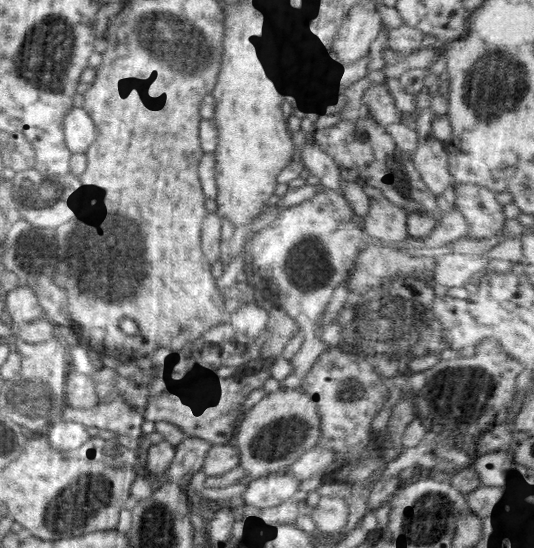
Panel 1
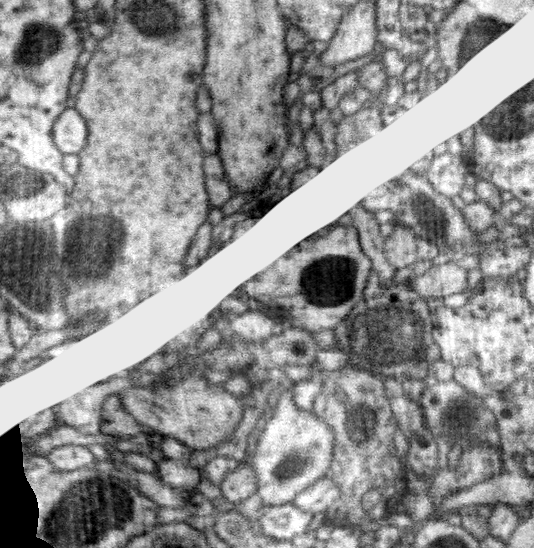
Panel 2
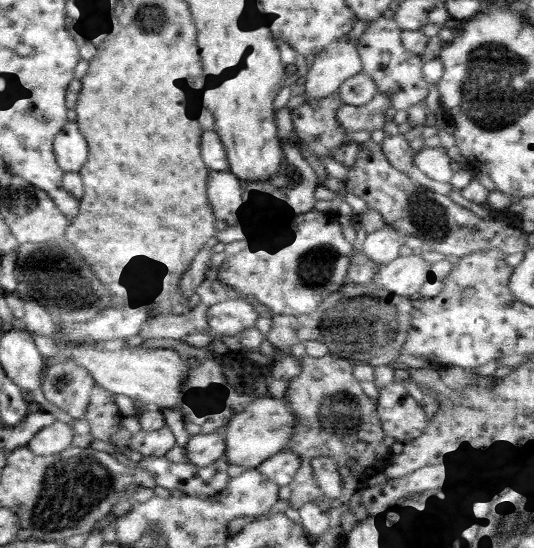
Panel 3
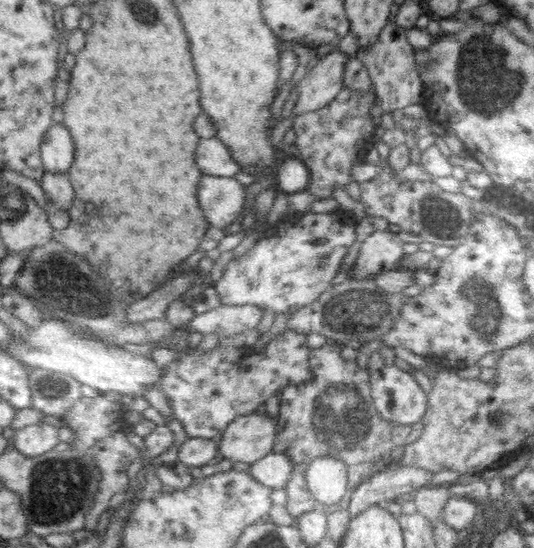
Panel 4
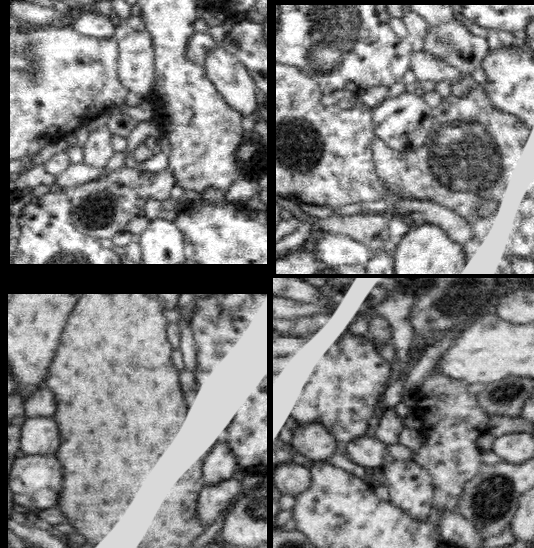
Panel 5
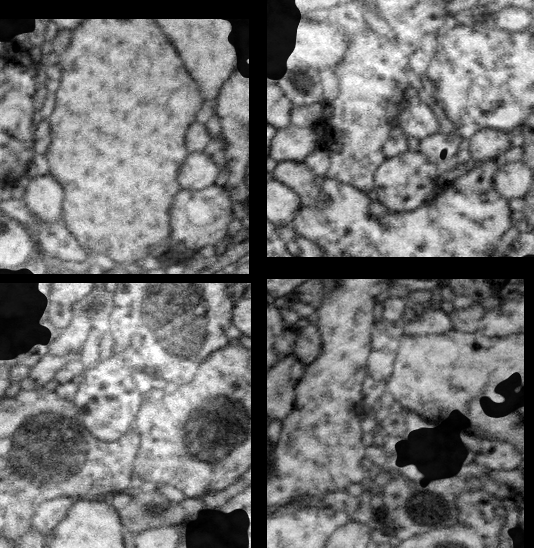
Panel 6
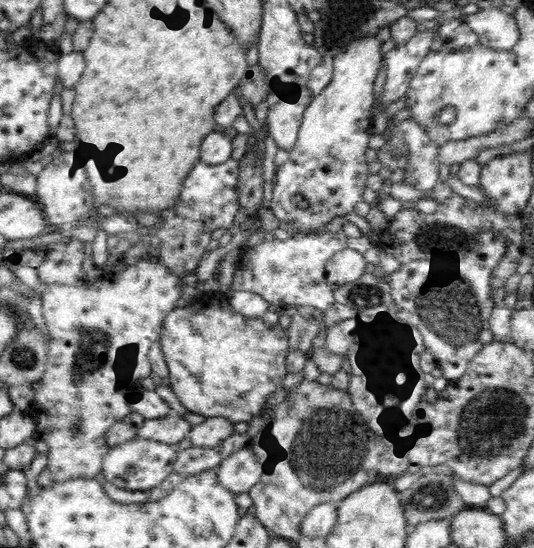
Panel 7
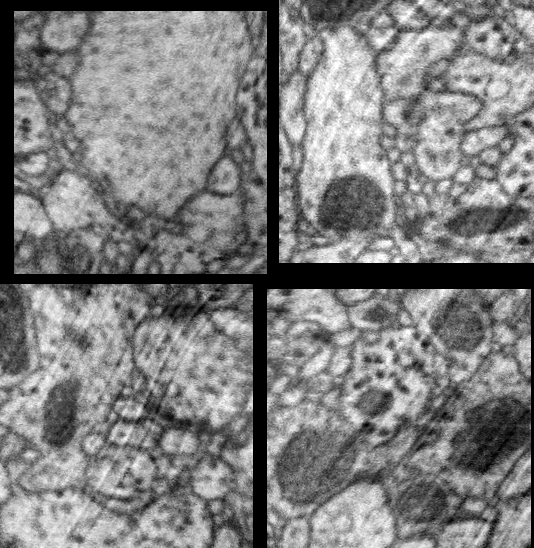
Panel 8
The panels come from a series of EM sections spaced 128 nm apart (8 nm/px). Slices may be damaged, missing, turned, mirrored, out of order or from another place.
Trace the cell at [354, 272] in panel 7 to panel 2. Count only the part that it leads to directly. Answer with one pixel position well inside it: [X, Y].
[399, 247]

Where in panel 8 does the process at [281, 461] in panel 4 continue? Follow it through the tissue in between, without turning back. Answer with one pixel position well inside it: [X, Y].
[211, 479]

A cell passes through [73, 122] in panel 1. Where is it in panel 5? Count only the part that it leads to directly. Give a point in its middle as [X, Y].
[220, 465]

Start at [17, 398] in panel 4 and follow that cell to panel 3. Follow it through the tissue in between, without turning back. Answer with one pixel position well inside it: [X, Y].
[21, 363]

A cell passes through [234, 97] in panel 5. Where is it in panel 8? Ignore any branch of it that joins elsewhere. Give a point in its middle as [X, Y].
[290, 112]

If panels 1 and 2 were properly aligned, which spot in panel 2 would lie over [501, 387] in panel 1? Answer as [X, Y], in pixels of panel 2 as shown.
[500, 416]

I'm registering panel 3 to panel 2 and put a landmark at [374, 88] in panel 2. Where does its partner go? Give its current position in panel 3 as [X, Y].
[373, 110]

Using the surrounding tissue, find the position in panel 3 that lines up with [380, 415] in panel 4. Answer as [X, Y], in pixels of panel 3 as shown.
[378, 423]

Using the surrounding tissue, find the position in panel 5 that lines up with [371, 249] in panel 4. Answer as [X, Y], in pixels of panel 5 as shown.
[163, 236]

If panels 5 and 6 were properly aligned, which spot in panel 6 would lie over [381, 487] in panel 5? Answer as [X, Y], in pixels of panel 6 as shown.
[432, 188]

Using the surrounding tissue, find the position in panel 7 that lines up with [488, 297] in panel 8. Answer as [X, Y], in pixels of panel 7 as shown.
[481, 286]

